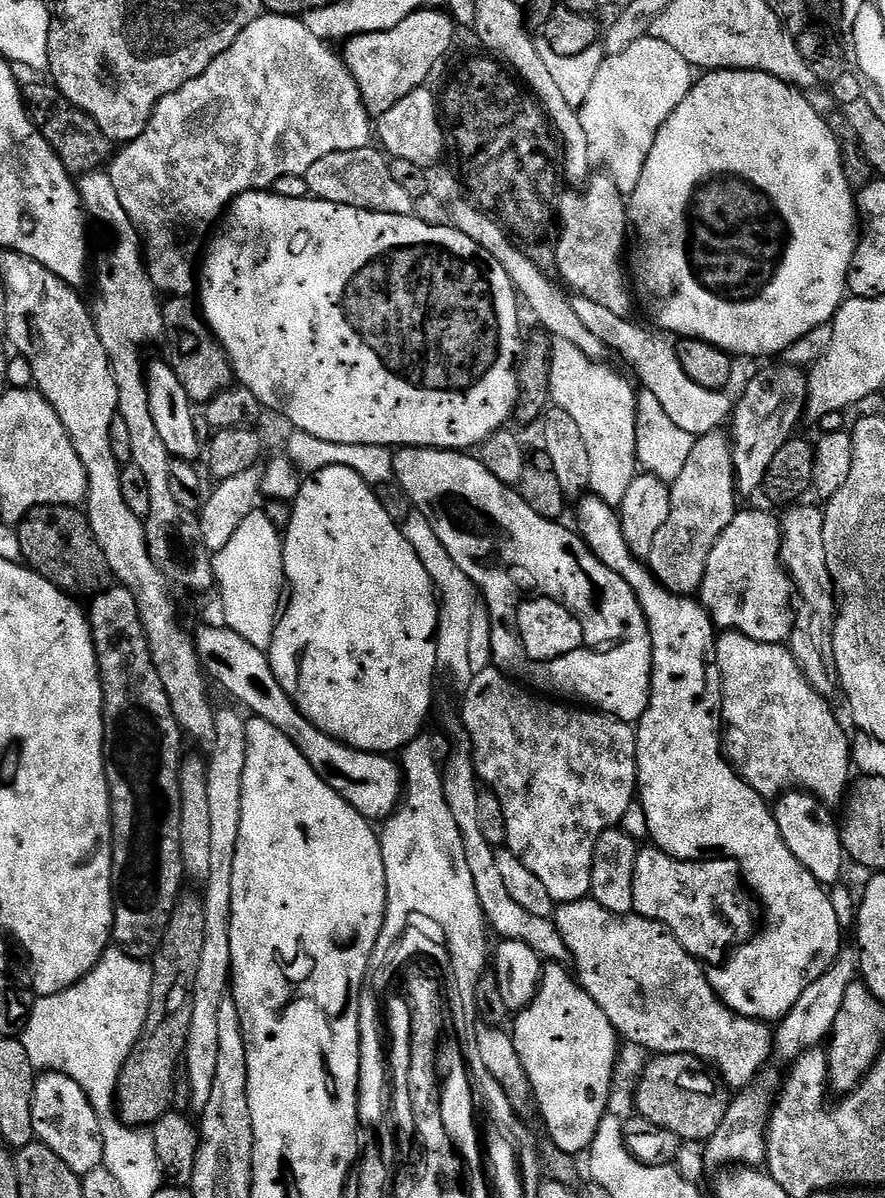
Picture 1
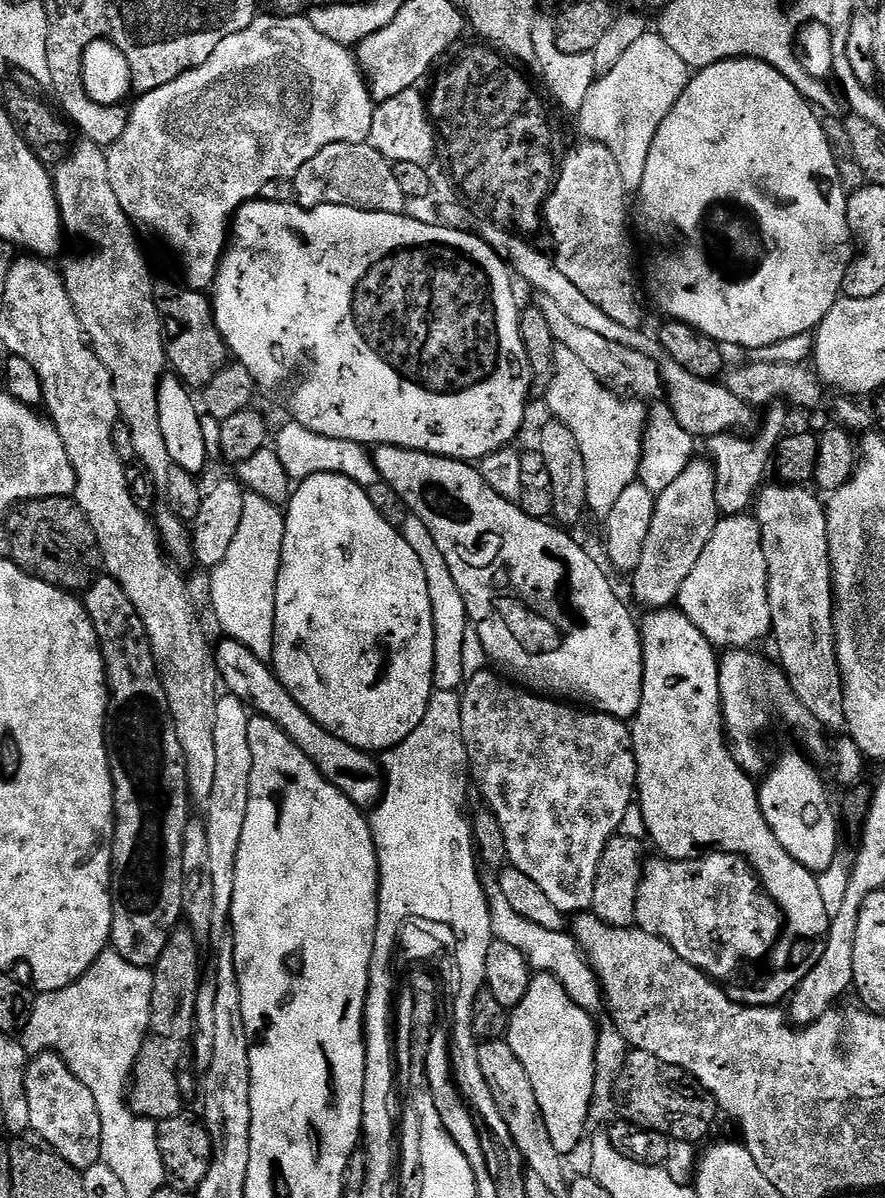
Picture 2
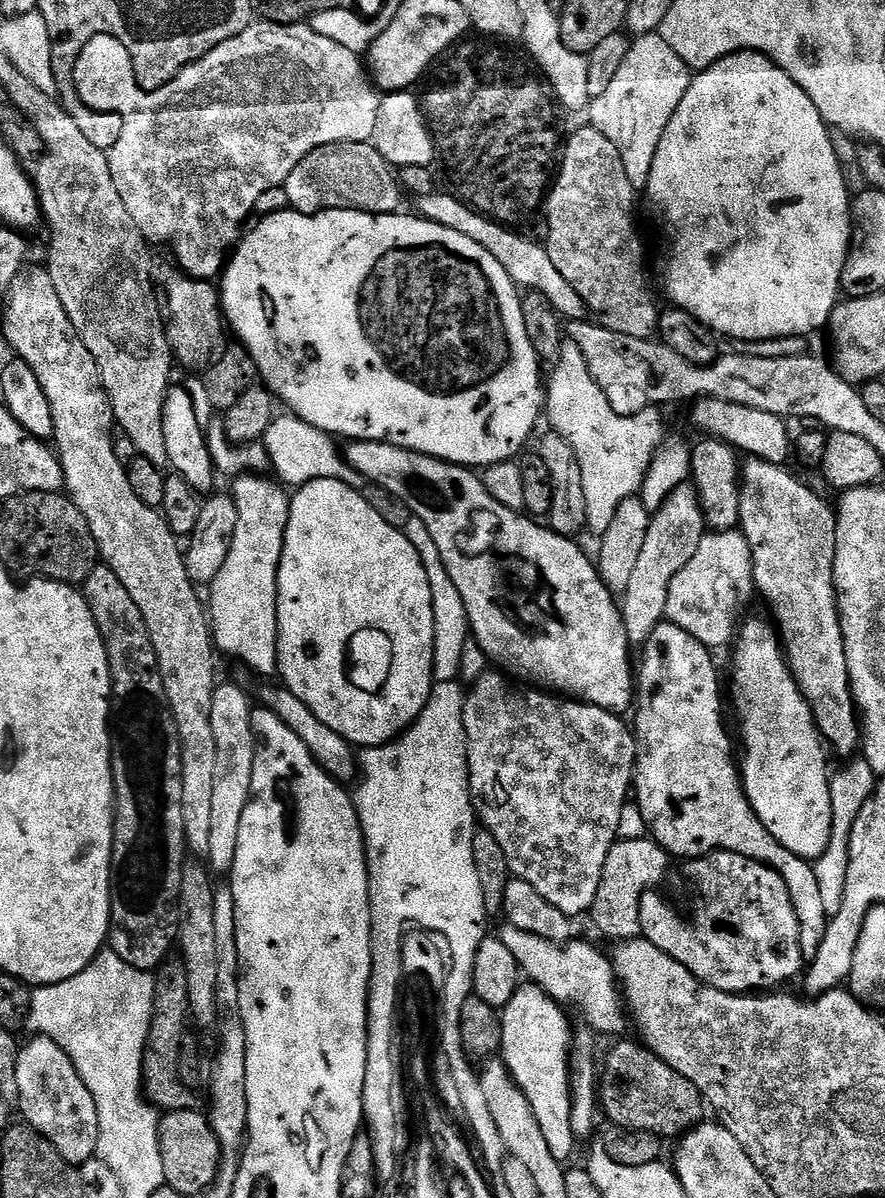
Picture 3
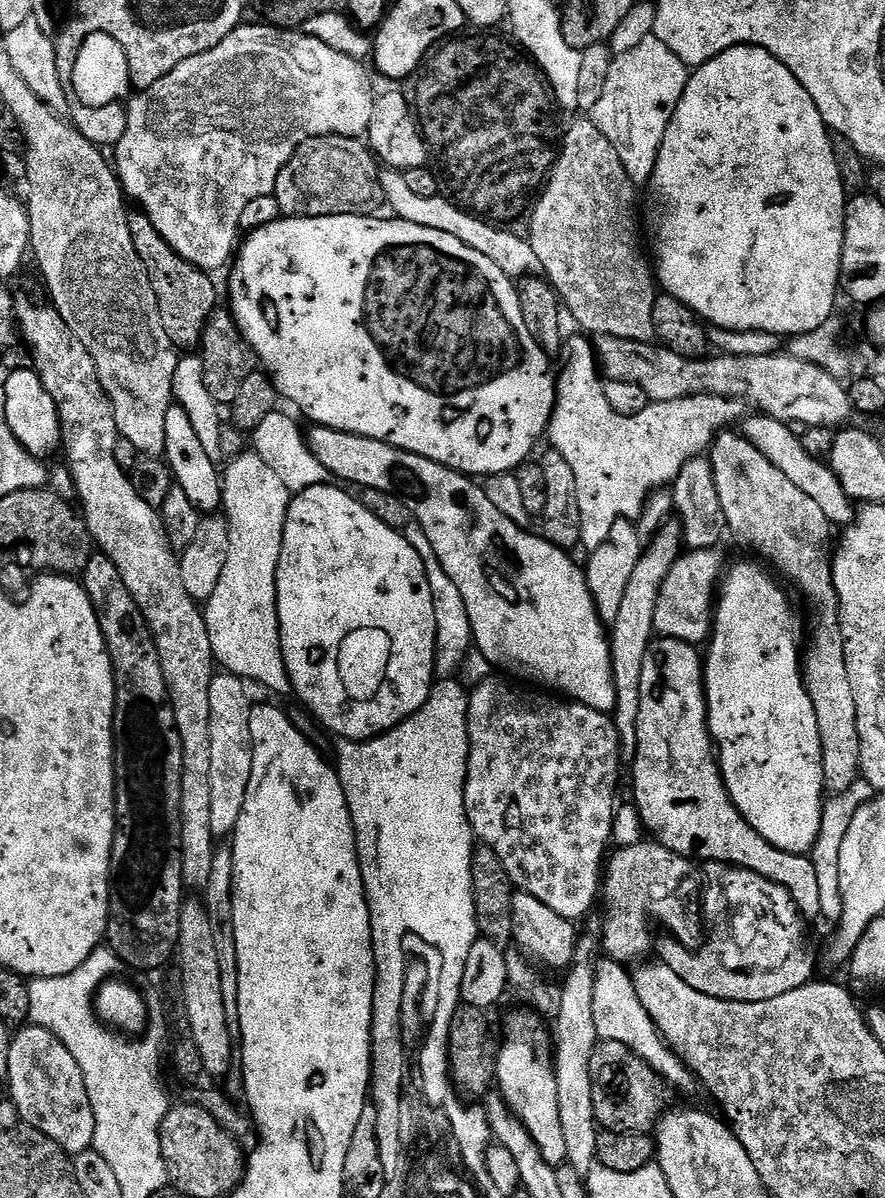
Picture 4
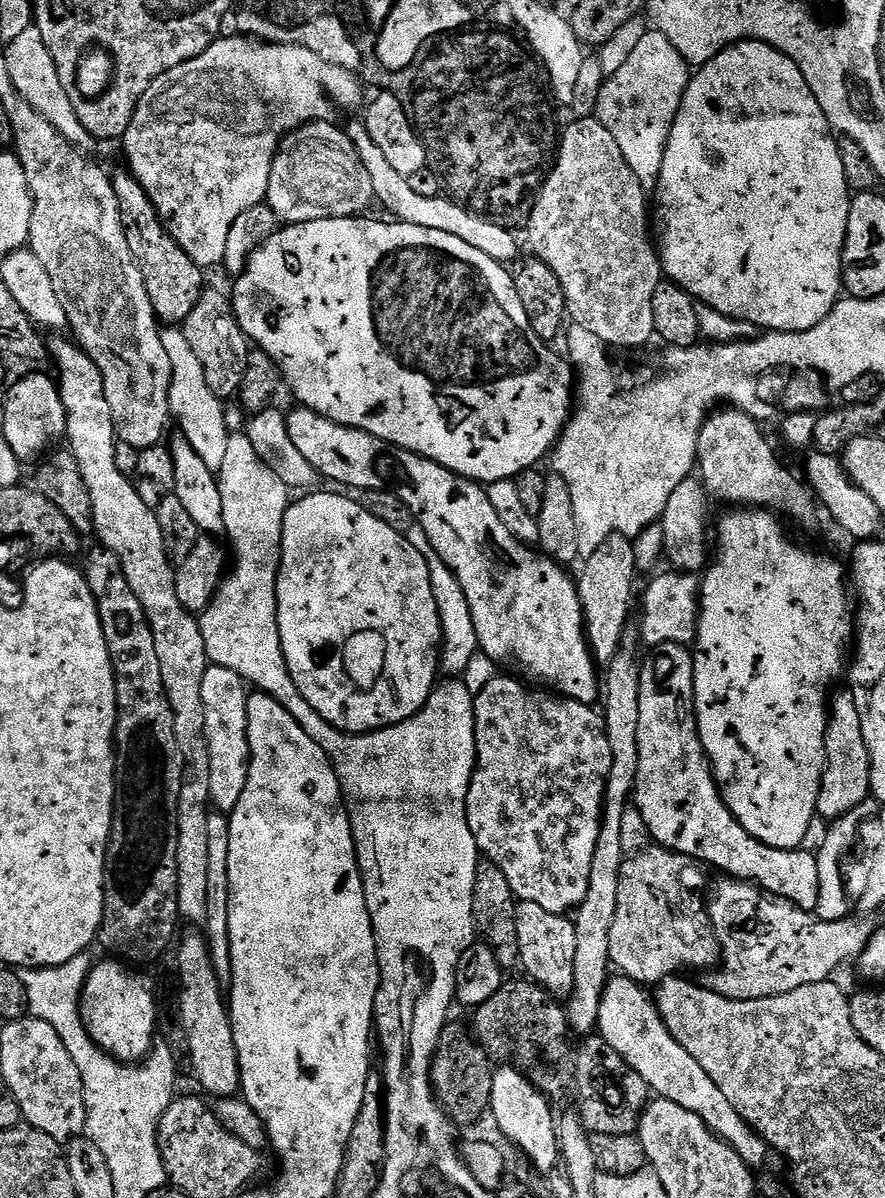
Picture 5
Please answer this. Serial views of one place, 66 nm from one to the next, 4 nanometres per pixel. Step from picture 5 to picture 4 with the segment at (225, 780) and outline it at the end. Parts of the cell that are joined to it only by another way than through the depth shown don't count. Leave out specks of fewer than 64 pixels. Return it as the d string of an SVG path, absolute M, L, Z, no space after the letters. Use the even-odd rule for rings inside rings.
M221 671L210 682L210 830L218 838L228 838L236 831L236 823L246 802L246 790L252 773L252 739L250 738L250 714L254 707L248 701L245 681L231 672Z

